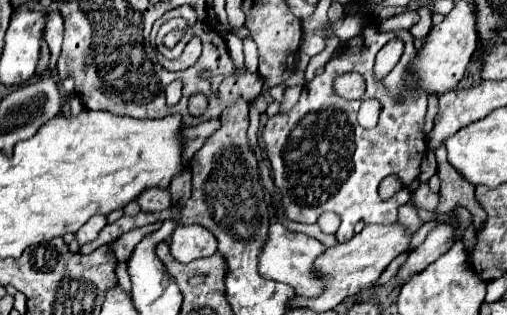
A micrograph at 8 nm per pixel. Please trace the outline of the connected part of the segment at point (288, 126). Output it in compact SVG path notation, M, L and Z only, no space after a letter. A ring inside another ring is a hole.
M372 25L372 29L362 29L350 43L350 53L330 59L326 71L304 87L300 101L290 111L270 117L262 131L262 141L272 163L274 185L282 195L280 205L286 217L296 223L316 223L324 211L332 211L342 219L336 233L338 243L352 239L358 221L364 221L366 225L388 225L398 221L398 207L410 201L410 191L406 187L420 175L420 161L426 153L422 133L426 93L416 89L416 79L406 73L416 55L410 31L400 29L380 33ZM390 39L402 39L404 53L382 81L374 81L374 57ZM350 71L360 73L366 81L366 93L360 101L346 101L334 93L334 79ZM370 97L382 103L382 111L378 125L374 129L364 129L356 123L356 113L360 103ZM399 97L402 102L398 101ZM388 175L396 175L402 181L402 191L394 193L392 199L382 201L378 197L378 185Z

